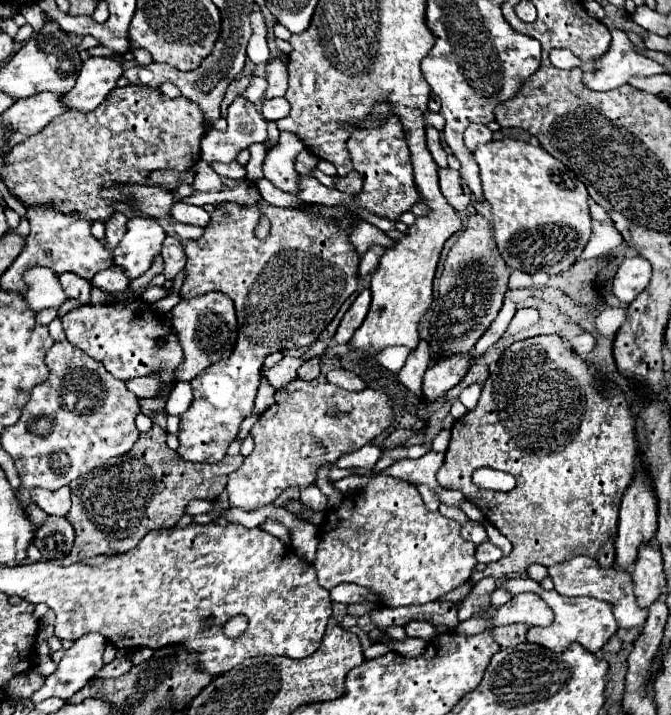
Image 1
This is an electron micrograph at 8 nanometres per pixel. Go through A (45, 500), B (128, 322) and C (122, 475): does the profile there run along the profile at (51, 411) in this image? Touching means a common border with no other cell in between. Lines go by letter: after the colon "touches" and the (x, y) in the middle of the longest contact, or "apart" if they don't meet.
A: touches (42, 488)
B: touches (95, 360)
C: touches (106, 463)

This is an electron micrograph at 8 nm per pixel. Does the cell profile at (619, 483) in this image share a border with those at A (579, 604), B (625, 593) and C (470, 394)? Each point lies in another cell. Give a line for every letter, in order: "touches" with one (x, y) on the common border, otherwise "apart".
A: apart
B: touches (583, 555)
C: touches (478, 399)

